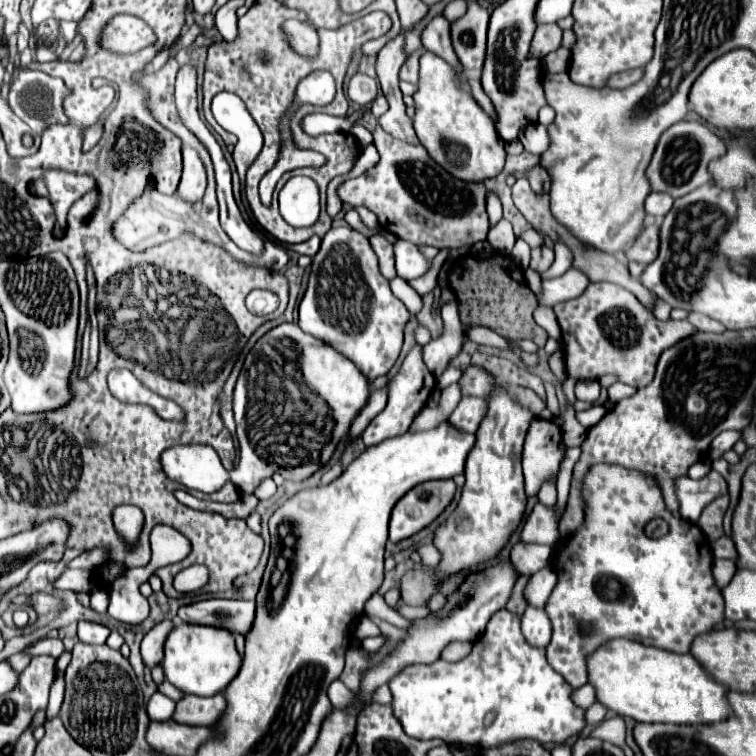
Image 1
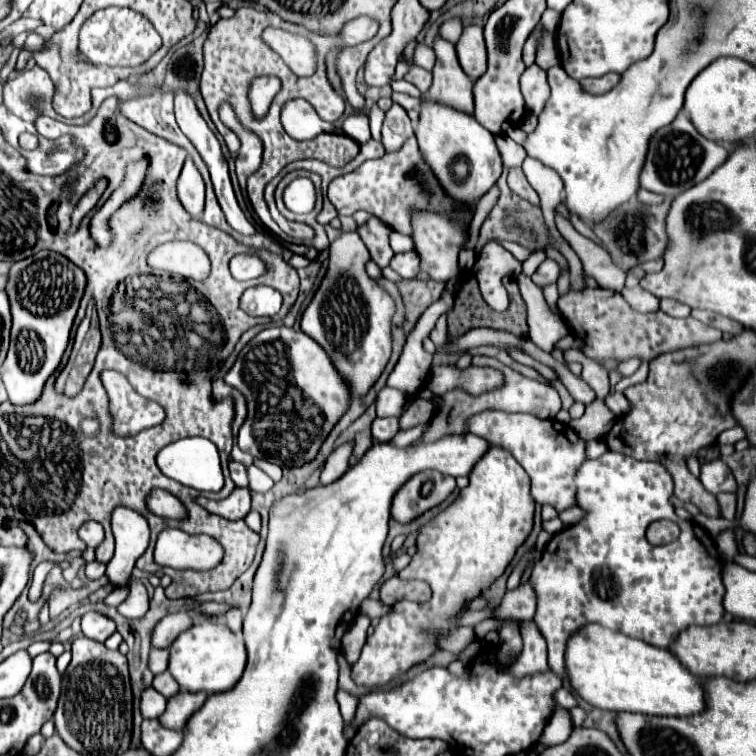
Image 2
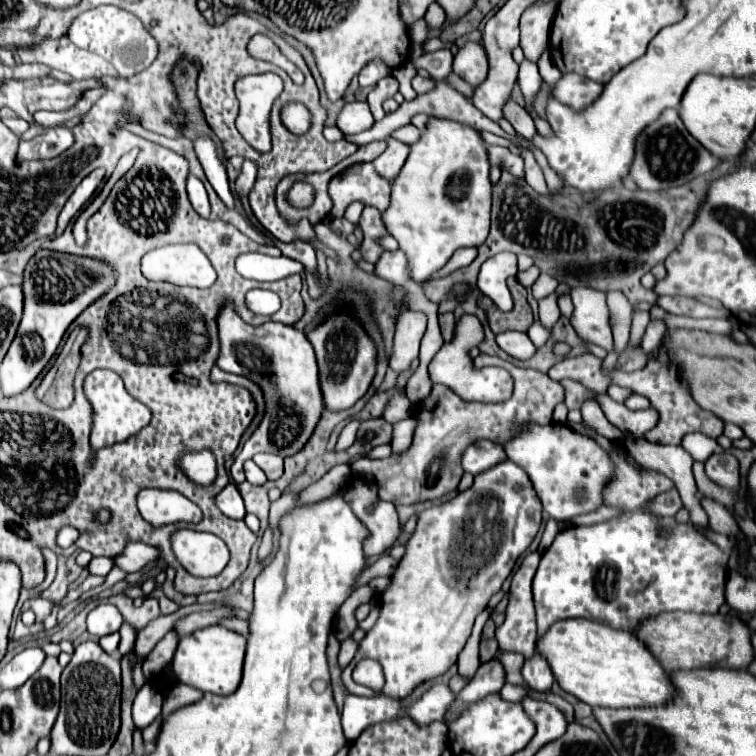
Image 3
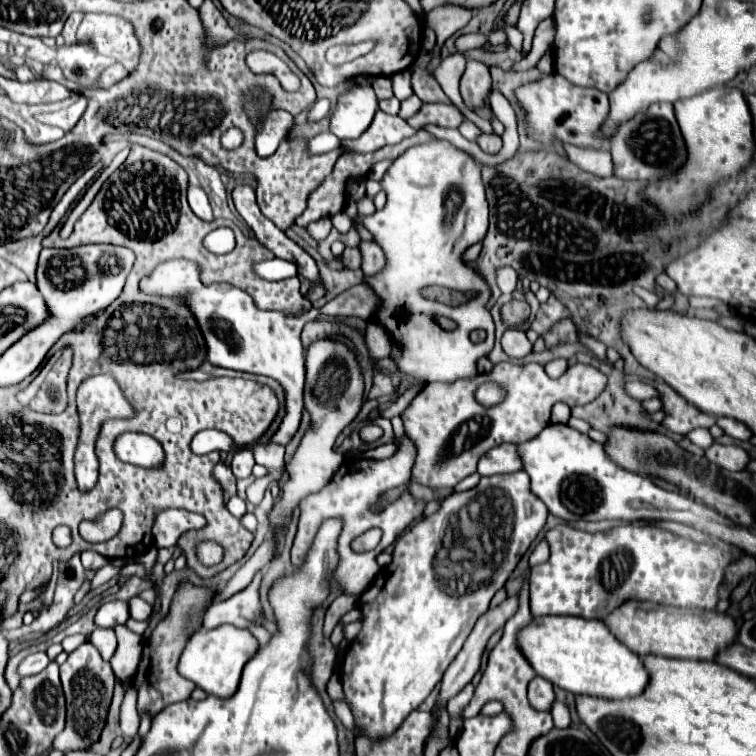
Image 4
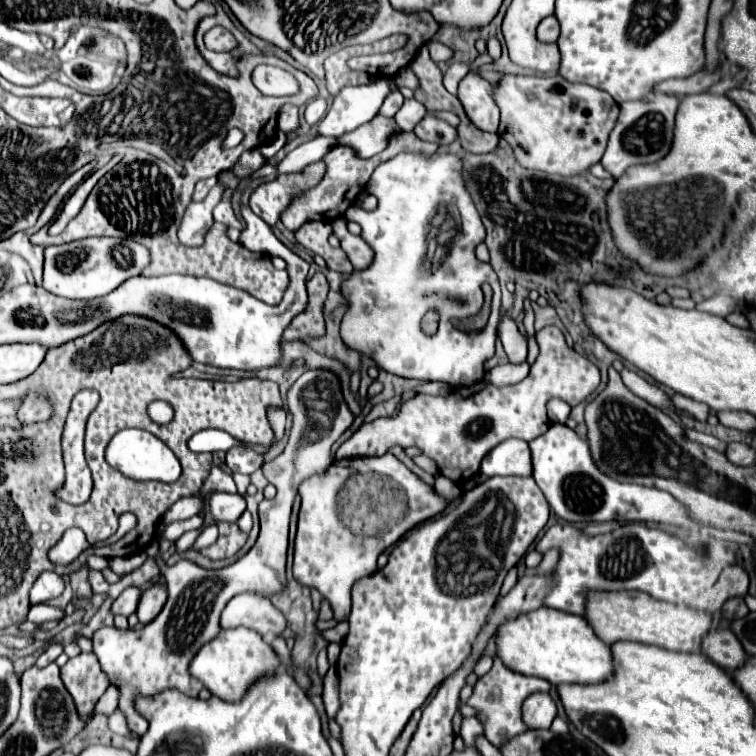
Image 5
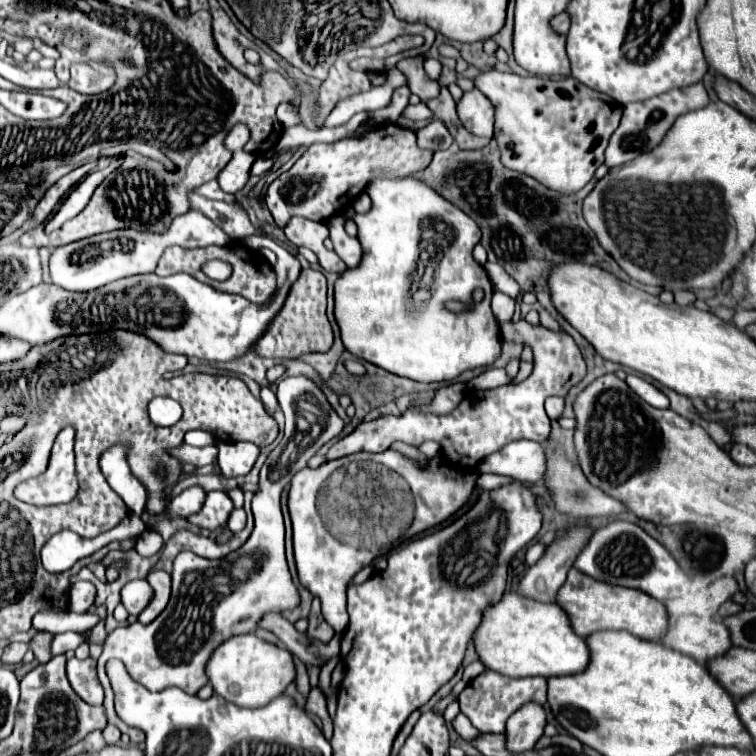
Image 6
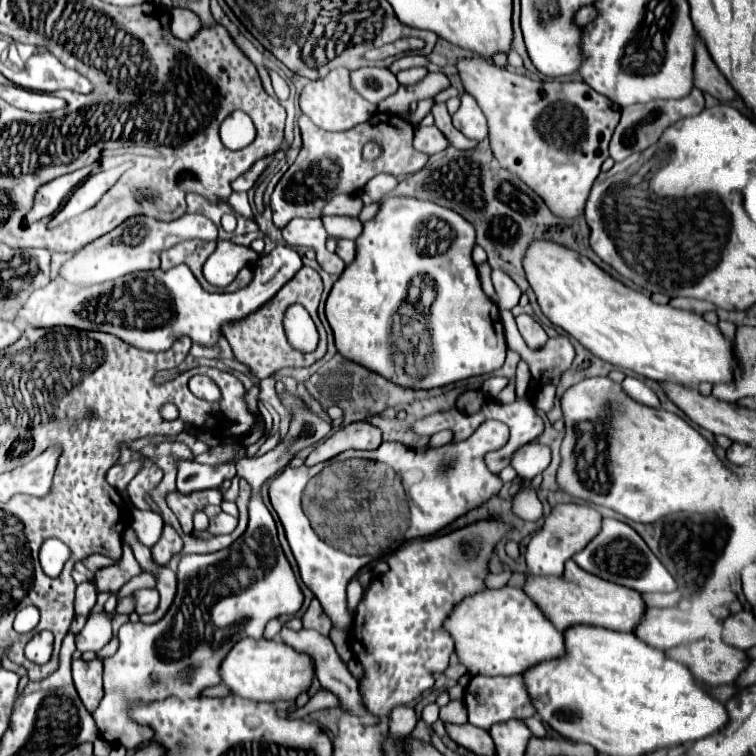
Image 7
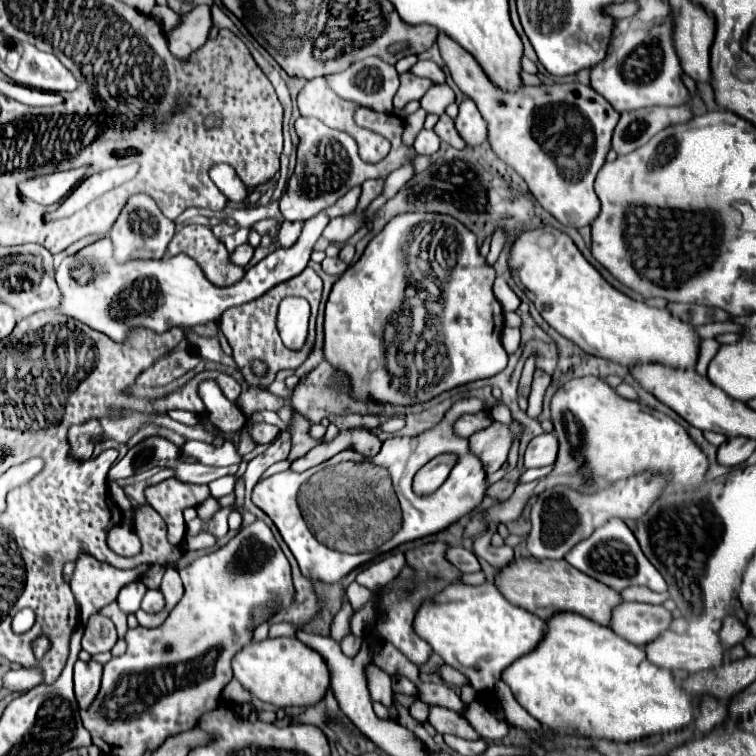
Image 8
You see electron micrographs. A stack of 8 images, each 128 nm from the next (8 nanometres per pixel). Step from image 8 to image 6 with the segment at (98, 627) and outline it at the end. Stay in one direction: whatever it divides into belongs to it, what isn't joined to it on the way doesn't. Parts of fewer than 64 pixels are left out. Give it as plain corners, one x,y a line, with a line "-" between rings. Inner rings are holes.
64,632
64,634
56,634
56,638
52,640
52,654
64,654
68,650
76,650
82,642
86,642
84,634
78,632

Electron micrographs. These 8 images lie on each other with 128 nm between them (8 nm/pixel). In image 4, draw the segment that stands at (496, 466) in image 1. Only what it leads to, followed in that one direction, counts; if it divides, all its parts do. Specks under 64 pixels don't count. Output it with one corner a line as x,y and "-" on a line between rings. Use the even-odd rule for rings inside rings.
522,470
488,476
468,492
450,494
436,514
418,520
398,538
392,552
390,574
386,566
382,570
384,574
376,574
370,588
358,598
362,628
340,664
344,698
352,710
354,728
360,736
374,742
392,736
404,718
428,698
460,652
476,620
488,610
492,596
506,584
522,554
544,528
546,516
548,508
532,494
528,474

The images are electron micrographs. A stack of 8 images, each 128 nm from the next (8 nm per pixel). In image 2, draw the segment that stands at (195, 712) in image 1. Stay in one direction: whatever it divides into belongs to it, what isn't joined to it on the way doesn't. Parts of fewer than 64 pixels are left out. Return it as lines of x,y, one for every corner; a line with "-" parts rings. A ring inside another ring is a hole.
180,690
178,694
168,698
168,706
166,706
164,714
158,718
160,724
164,728
180,732
186,726
188,718
206,702
206,698
208,698
208,694
204,694
204,692
192,694
192,692

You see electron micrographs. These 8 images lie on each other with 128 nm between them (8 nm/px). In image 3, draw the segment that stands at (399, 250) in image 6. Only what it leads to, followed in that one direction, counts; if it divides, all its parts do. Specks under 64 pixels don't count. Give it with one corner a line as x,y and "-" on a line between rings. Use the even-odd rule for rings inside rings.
430,118
420,140
410,146
410,154
392,180
392,196
388,210
382,212
382,222
390,236
398,240
400,250
408,258
408,270
412,280
426,280
432,272
440,270
450,256
462,246
480,246
490,230
490,162
486,154
486,144
482,142
478,130
452,122
-
464,314
460,316
458,324
456,324
456,332
454,338
450,342
446,342
438,354
432,358
428,370
430,370
430,380
438,382
438,384
446,384
450,386
458,396
462,396
464,400
480,400
484,396
484,400
502,400
502,398
488,398
488,390
496,390
496,380
494,380
494,372
490,368
482,368
482,370
474,370
472,368
472,358
470,358
470,350
474,346
478,346
484,340
484,326
480,324
480,320
472,314

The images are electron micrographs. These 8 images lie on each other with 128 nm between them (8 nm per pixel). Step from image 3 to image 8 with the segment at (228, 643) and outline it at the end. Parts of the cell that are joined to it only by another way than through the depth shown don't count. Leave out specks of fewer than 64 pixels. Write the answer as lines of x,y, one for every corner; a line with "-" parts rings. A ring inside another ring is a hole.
268,638
264,642
250,642
232,658
234,678
250,690
252,696
262,702
270,702
278,708
288,706
314,706
318,704
330,686
328,666
320,654
310,646
304,646
298,638

